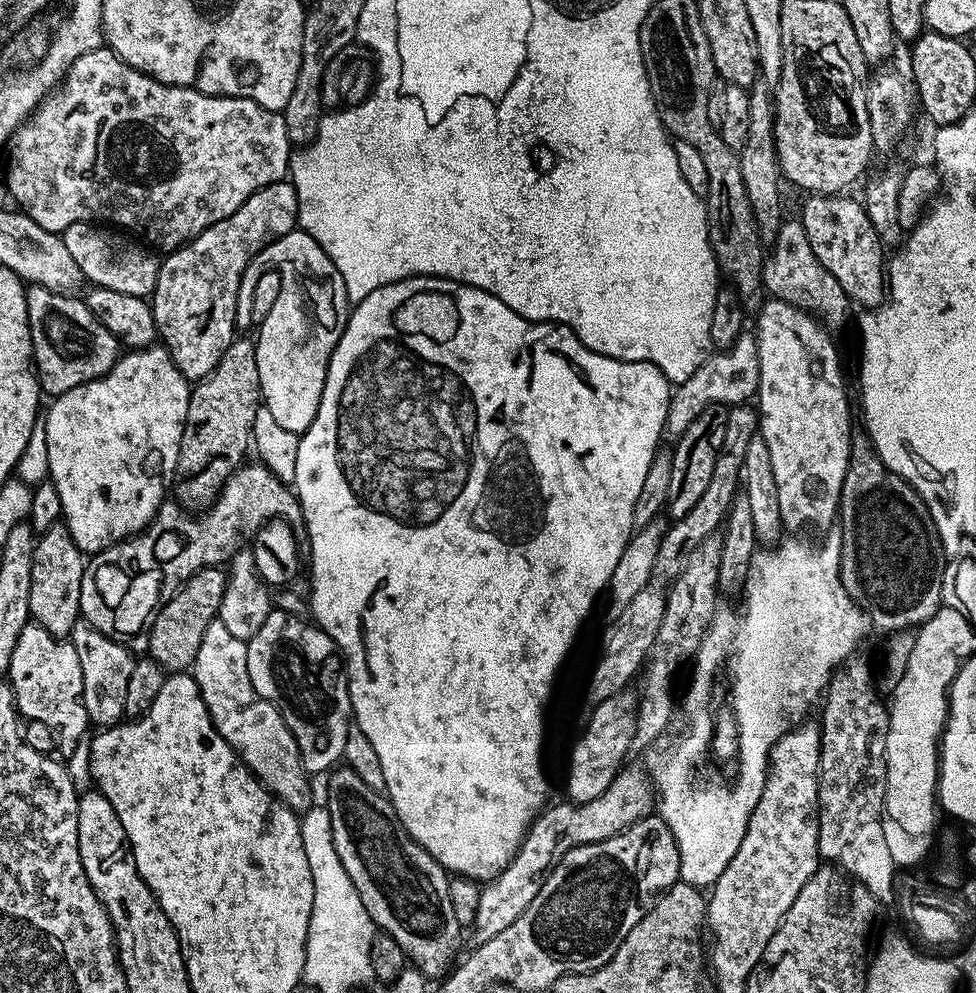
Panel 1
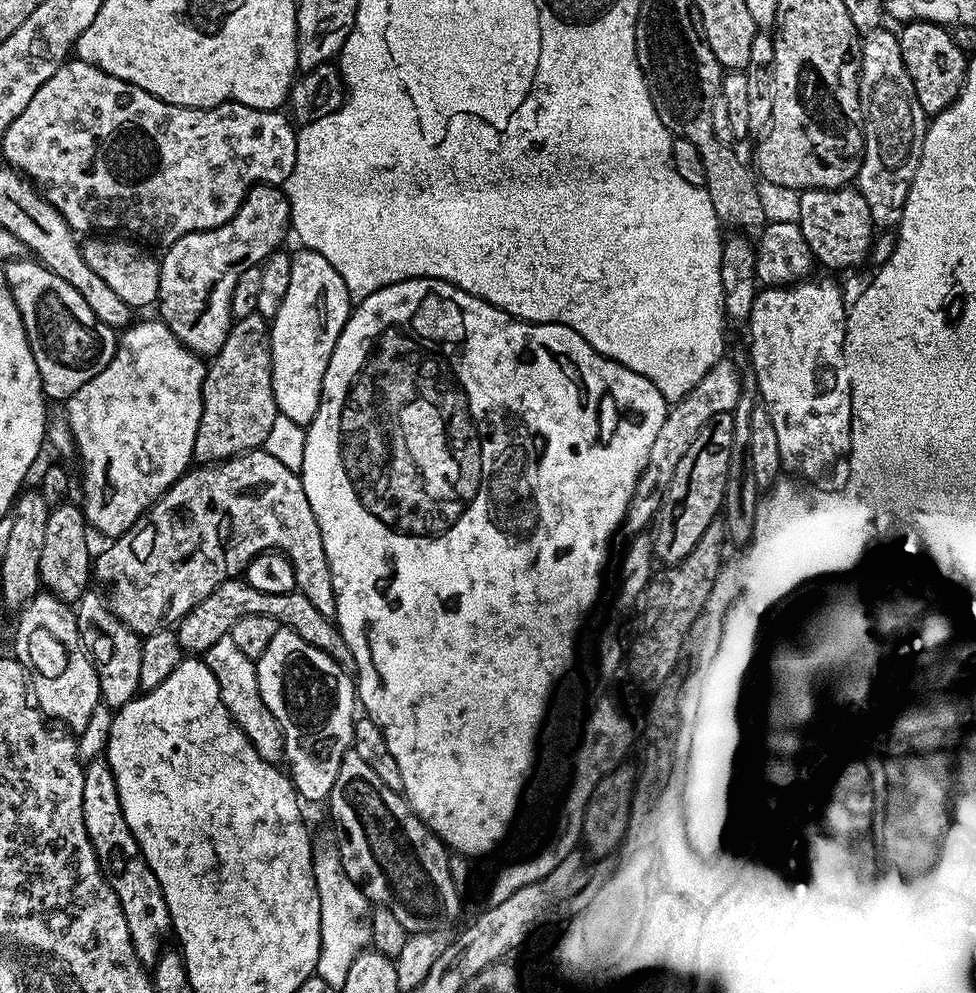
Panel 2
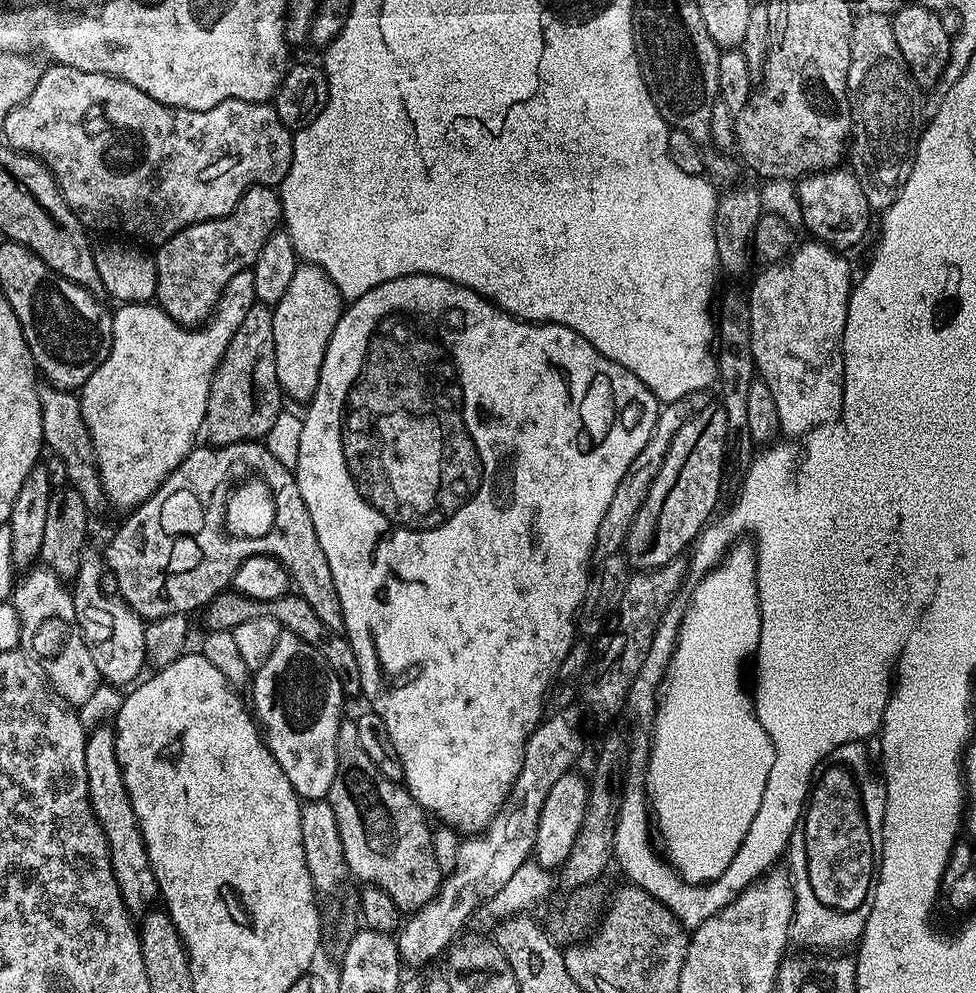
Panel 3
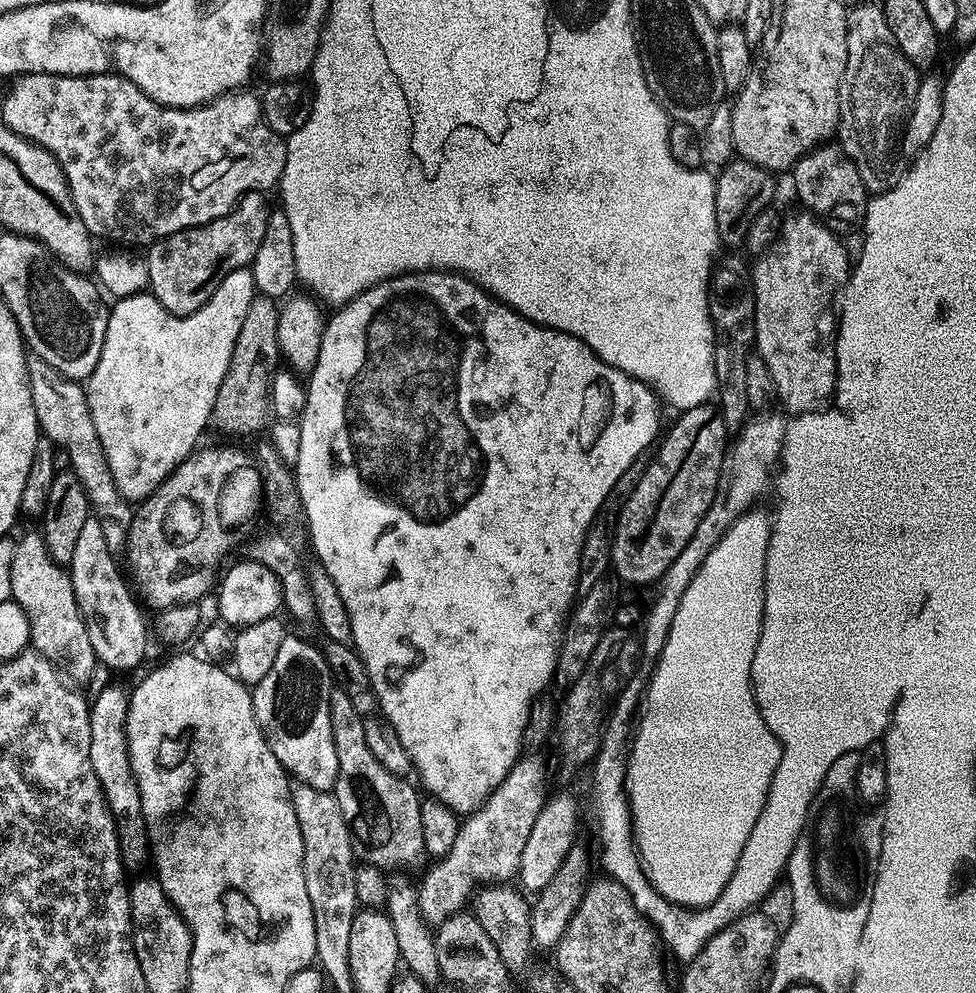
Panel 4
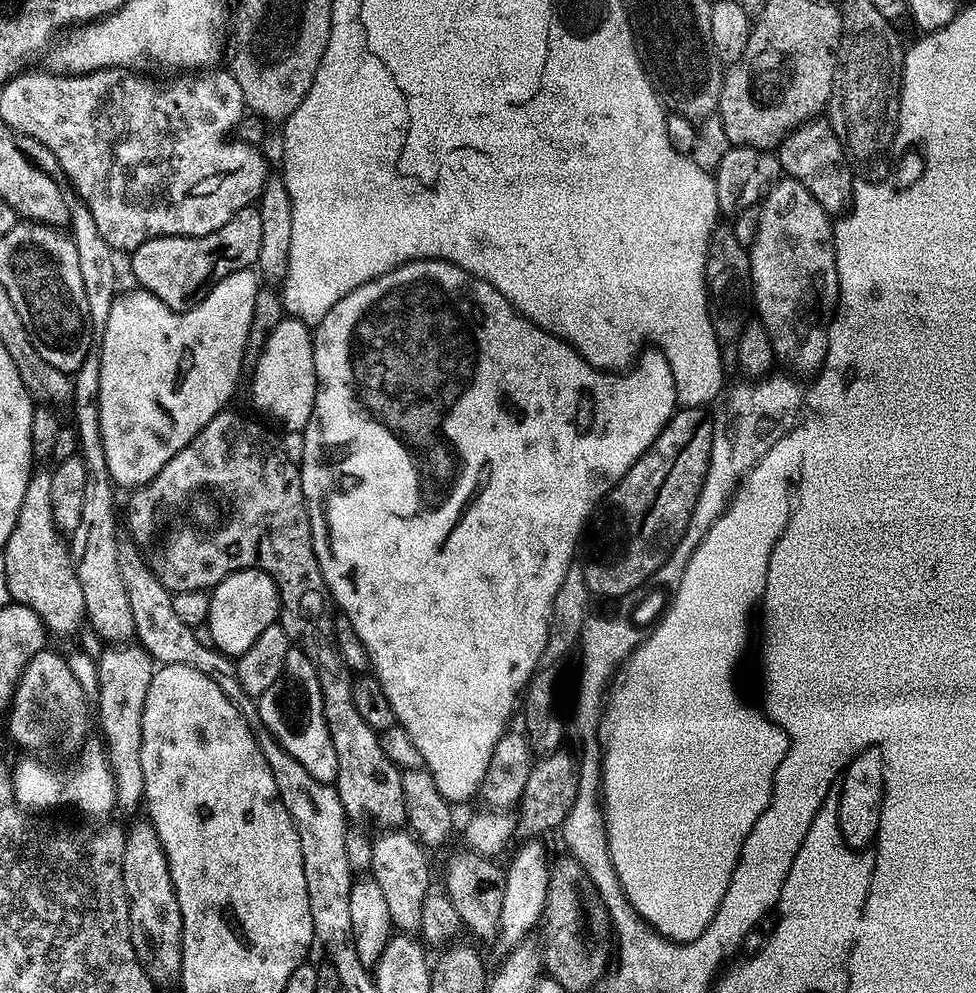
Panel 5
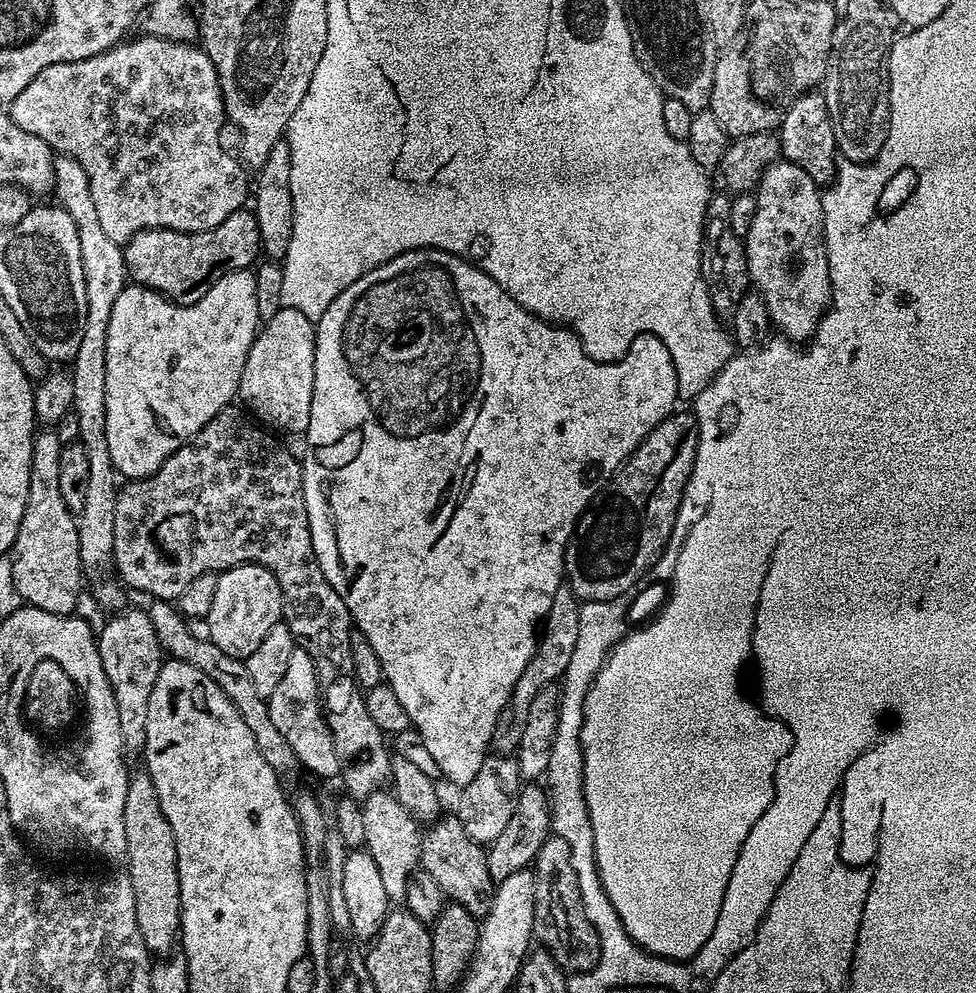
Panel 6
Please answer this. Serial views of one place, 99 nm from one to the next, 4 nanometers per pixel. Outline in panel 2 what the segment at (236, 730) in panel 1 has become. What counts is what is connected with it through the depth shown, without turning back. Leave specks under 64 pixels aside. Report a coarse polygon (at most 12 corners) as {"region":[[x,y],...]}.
{"region":[[231,635],[202,659],[226,710],[267,760],[284,735],[260,697],[255,660]]}

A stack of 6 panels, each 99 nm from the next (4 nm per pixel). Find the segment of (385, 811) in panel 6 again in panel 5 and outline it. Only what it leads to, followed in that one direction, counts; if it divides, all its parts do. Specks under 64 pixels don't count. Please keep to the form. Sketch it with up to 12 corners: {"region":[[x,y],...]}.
{"region":[[415,835],[373,843],[393,929],[419,933],[432,872]]}

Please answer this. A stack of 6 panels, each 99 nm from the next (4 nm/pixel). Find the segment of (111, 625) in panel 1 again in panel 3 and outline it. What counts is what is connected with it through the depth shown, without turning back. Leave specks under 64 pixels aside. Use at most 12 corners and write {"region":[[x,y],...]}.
{"region":[[193,447],[103,549],[145,621],[269,555],[343,633],[293,469]]}

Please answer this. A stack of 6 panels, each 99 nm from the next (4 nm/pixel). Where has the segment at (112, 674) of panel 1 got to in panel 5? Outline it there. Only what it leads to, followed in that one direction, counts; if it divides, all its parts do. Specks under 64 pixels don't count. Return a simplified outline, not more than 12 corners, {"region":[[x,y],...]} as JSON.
{"region":[[100,357],[72,376],[86,490],[70,551],[87,627],[137,635],[118,575],[116,492],[100,433]]}

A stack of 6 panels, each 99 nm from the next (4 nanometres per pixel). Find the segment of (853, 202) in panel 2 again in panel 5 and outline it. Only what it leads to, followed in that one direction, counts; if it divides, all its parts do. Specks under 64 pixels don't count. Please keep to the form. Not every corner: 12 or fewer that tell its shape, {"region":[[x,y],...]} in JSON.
{"region":[[827,119],[780,143],[783,175],[829,217],[852,207],[854,168]]}

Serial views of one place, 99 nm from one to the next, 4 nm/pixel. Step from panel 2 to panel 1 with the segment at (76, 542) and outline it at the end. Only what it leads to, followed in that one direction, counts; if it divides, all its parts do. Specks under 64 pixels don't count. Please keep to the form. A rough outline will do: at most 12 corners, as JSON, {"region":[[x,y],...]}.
{"region":[[65,524],[39,533],[30,617],[71,637],[85,553]]}

